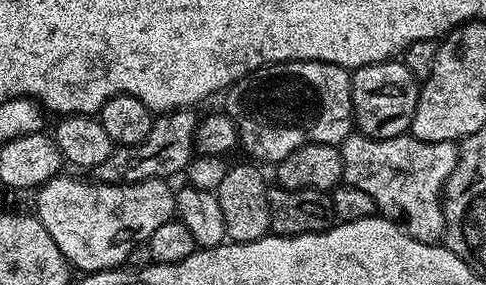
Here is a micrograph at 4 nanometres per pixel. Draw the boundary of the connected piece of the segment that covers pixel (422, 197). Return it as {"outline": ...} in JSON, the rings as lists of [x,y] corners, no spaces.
{"outline":[[[353,132],[341,142],[340,149],[342,151],[342,182],[345,185],[360,188],[360,192],[368,192],[368,196],[372,196],[377,213],[402,227],[410,237],[431,244],[443,241],[446,221],[442,195],[448,176],[452,176],[452,168],[456,168],[458,146],[455,143],[425,142],[409,132],[395,138],[367,138],[361,132]]]}

